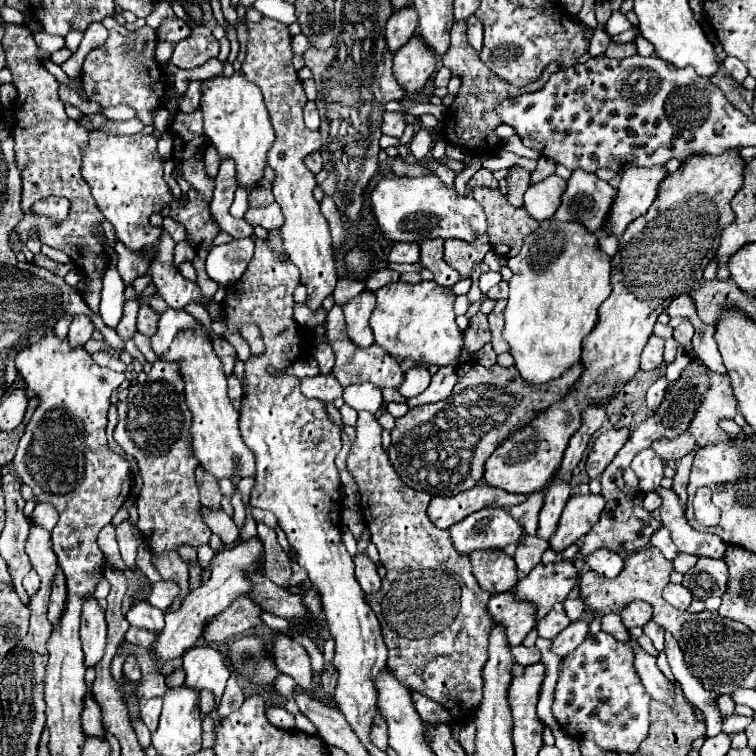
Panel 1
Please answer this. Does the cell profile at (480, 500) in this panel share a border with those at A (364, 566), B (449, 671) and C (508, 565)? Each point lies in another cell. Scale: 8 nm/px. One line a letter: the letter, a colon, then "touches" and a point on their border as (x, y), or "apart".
A: apart
B: touches (430, 519)
C: apart

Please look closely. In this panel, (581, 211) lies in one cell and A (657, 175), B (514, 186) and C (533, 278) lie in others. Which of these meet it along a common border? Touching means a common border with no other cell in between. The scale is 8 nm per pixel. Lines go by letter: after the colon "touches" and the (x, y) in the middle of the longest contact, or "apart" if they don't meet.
A: touches (607, 212)
B: apart
C: touches (576, 222)

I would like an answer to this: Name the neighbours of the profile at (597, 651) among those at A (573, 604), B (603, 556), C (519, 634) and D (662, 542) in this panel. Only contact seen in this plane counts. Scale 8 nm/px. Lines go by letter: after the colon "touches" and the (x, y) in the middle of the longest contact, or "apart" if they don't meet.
A: apart
B: apart
C: apart
D: apart

